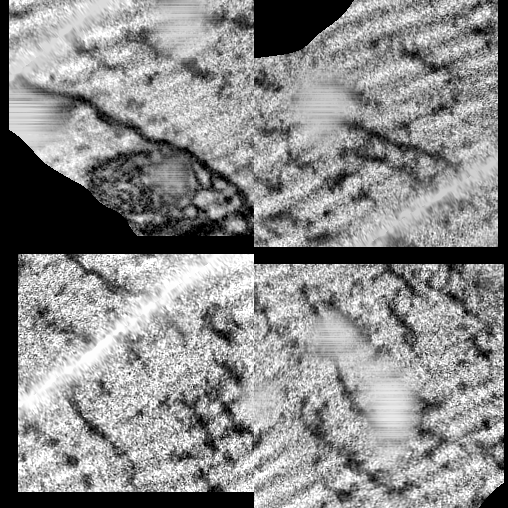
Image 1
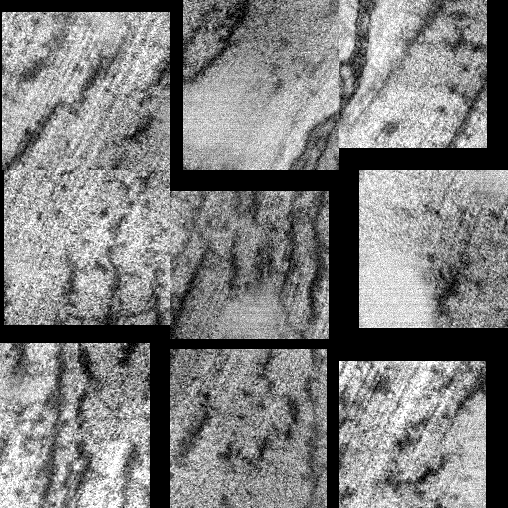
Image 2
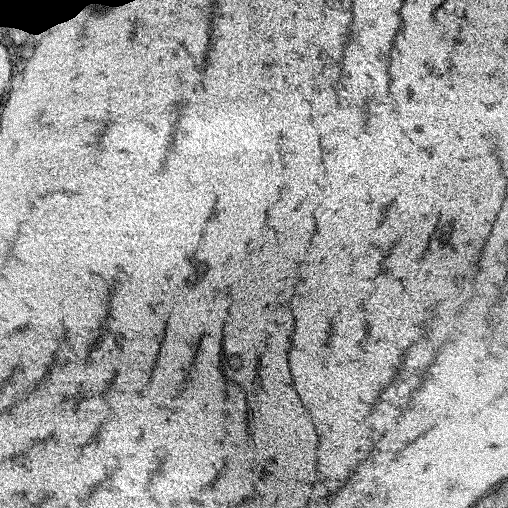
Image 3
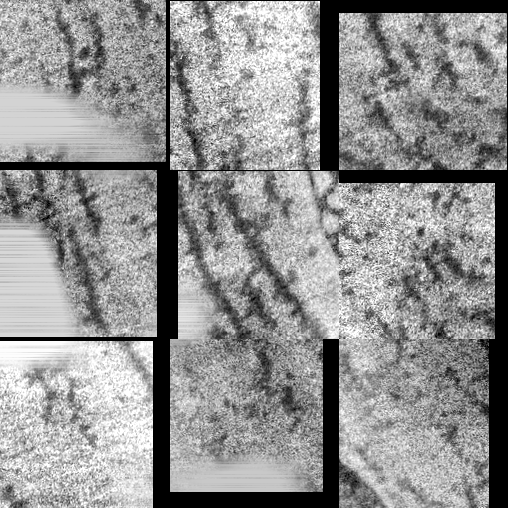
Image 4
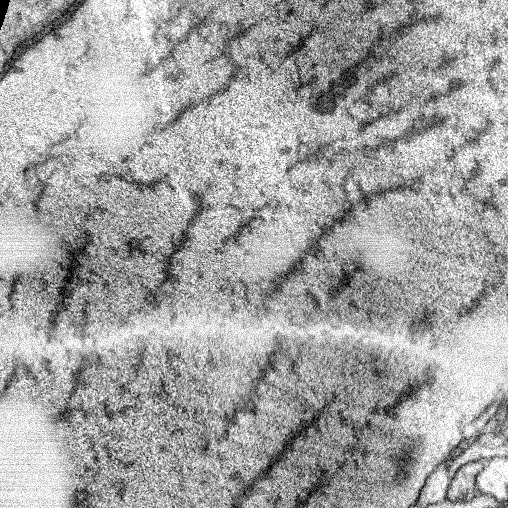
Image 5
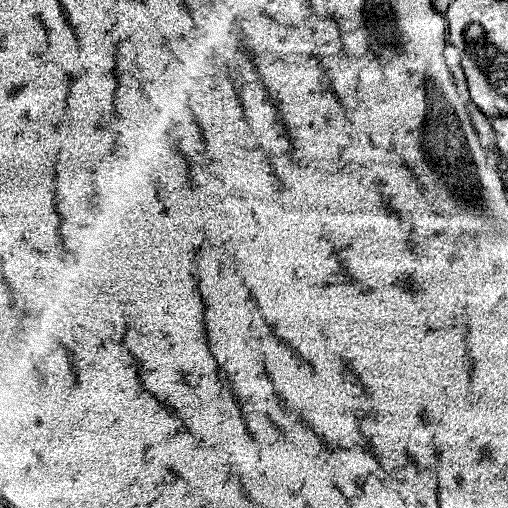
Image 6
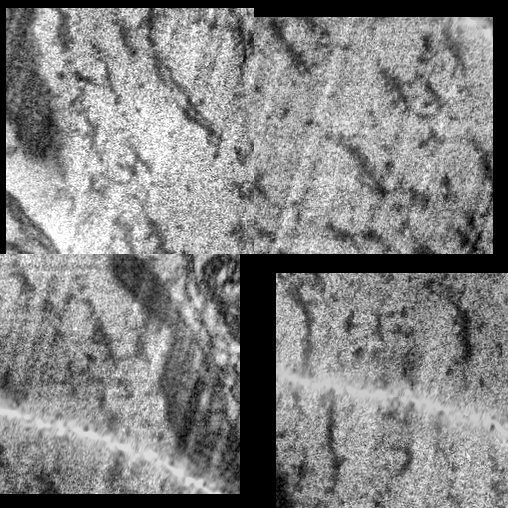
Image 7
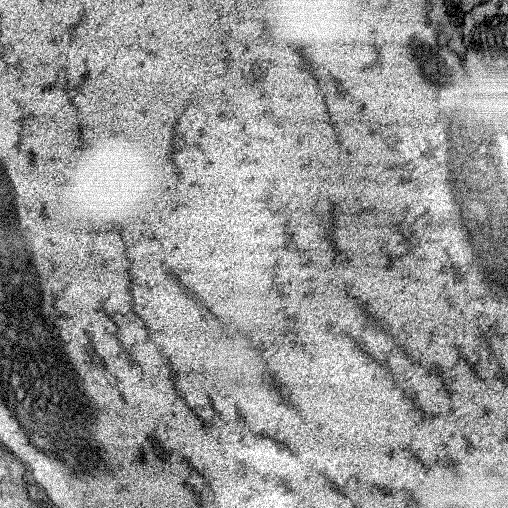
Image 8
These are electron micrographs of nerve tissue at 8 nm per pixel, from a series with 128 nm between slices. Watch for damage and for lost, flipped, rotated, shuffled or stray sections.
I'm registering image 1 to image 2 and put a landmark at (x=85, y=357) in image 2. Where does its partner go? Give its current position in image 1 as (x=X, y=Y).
(x=474, y=416)

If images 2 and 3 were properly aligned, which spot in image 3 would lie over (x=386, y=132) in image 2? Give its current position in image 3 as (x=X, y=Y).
(x=35, y=199)

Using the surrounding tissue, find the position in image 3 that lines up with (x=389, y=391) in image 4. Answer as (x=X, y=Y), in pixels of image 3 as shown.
(x=427, y=437)

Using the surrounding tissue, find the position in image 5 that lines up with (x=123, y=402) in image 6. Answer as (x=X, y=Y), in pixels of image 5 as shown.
(x=217, y=98)

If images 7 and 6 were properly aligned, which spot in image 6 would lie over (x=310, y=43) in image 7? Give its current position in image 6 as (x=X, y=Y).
(x=299, y=273)

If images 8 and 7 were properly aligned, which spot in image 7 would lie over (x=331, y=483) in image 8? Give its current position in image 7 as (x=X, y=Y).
(x=323, y=249)

